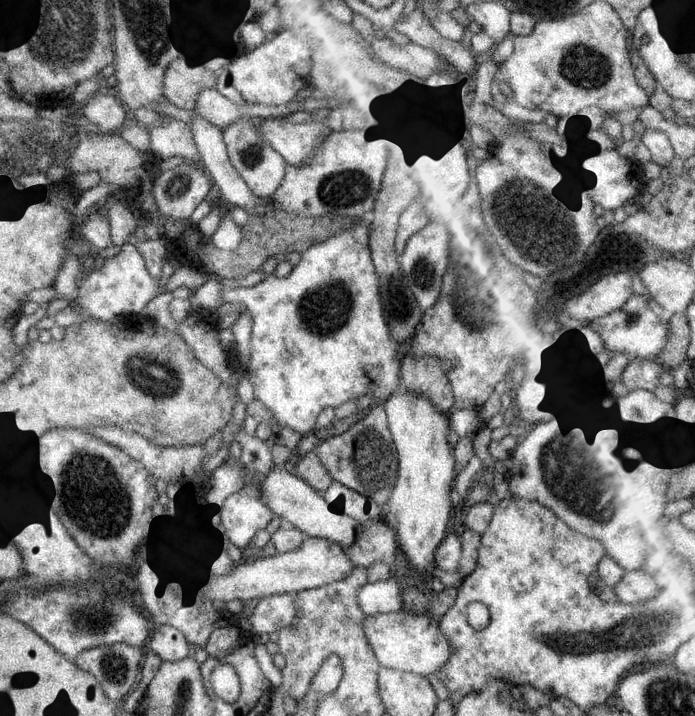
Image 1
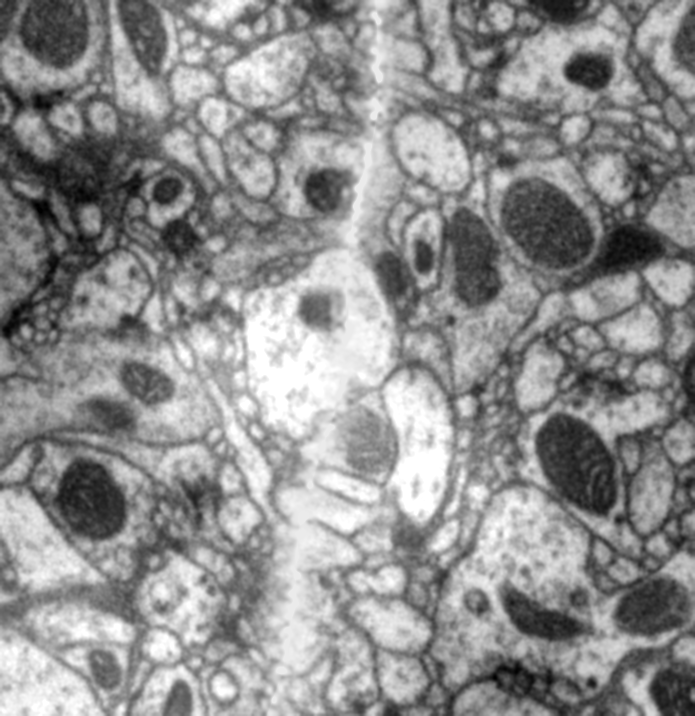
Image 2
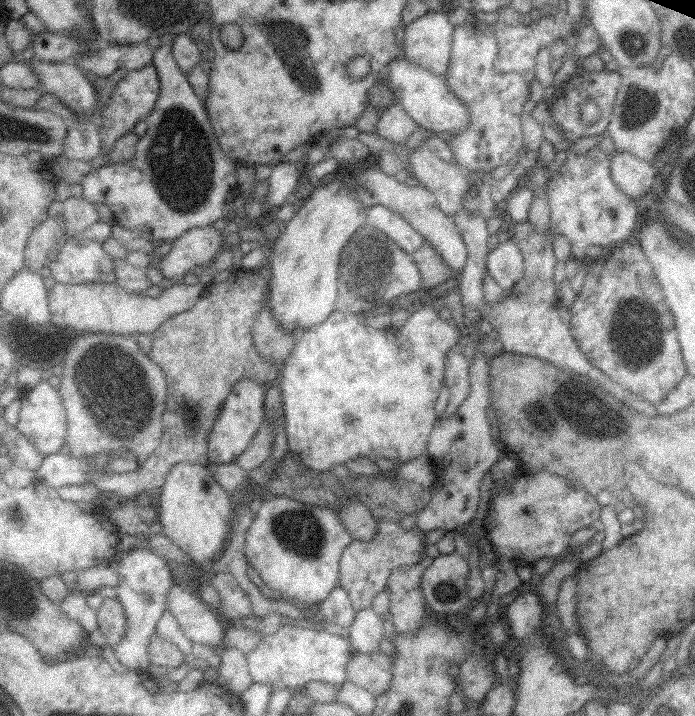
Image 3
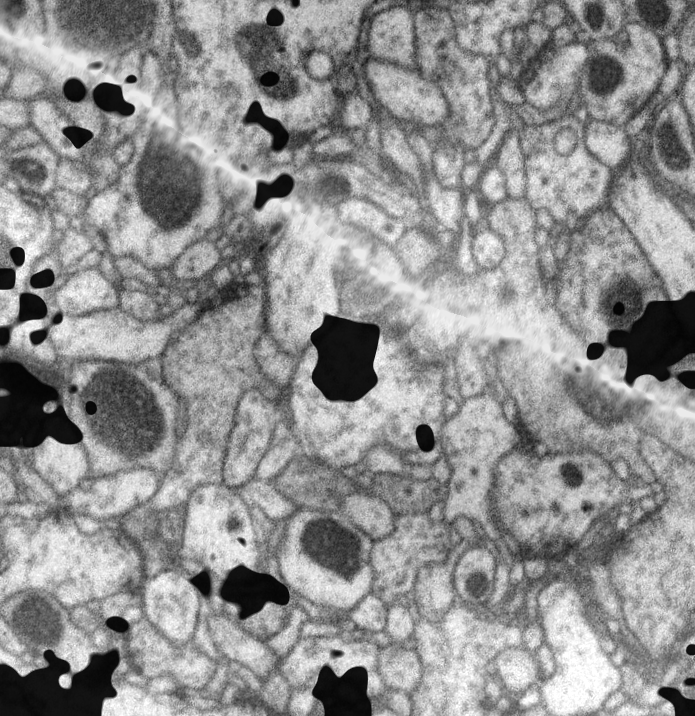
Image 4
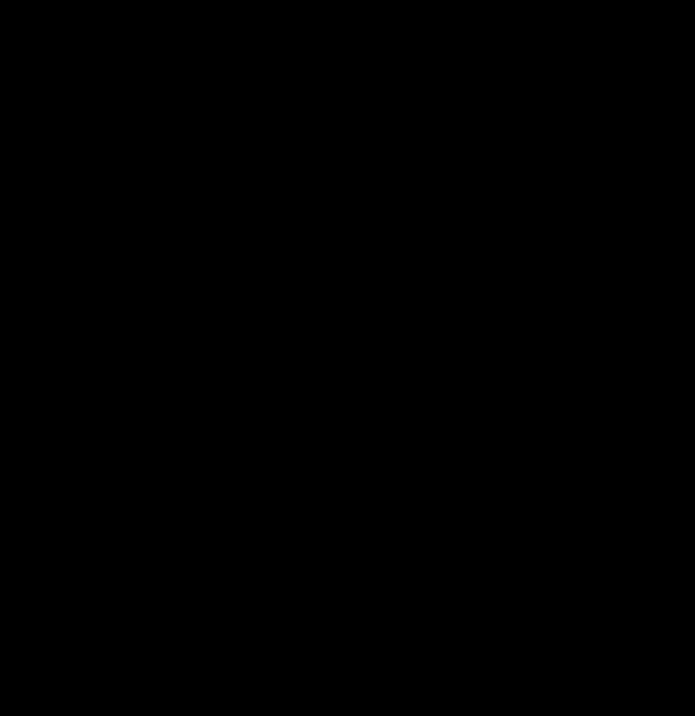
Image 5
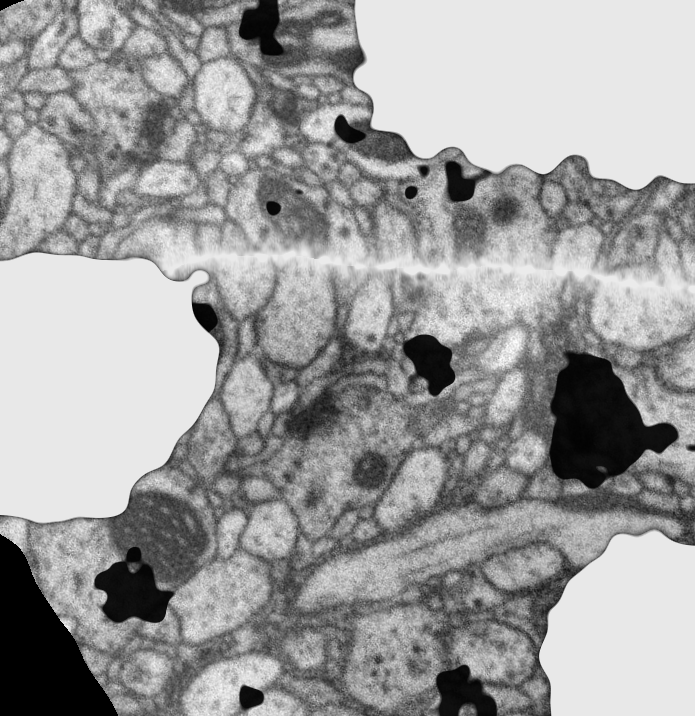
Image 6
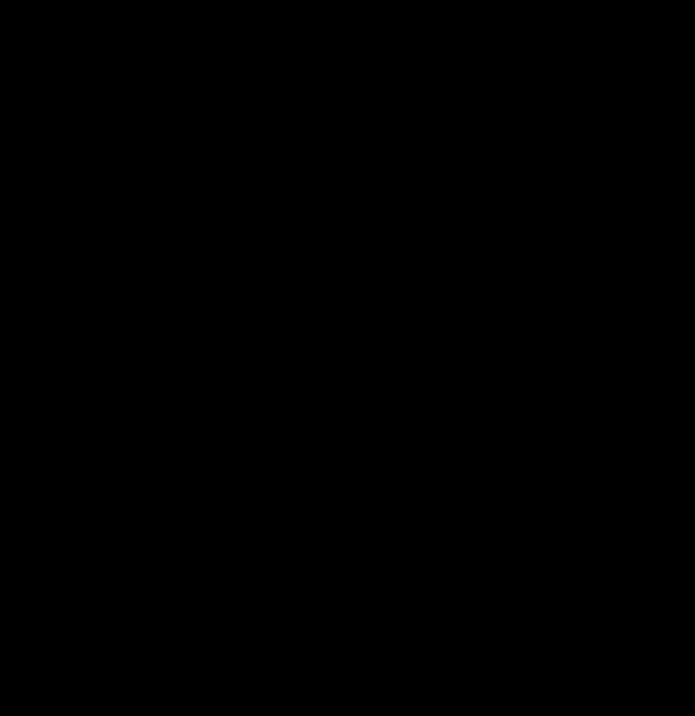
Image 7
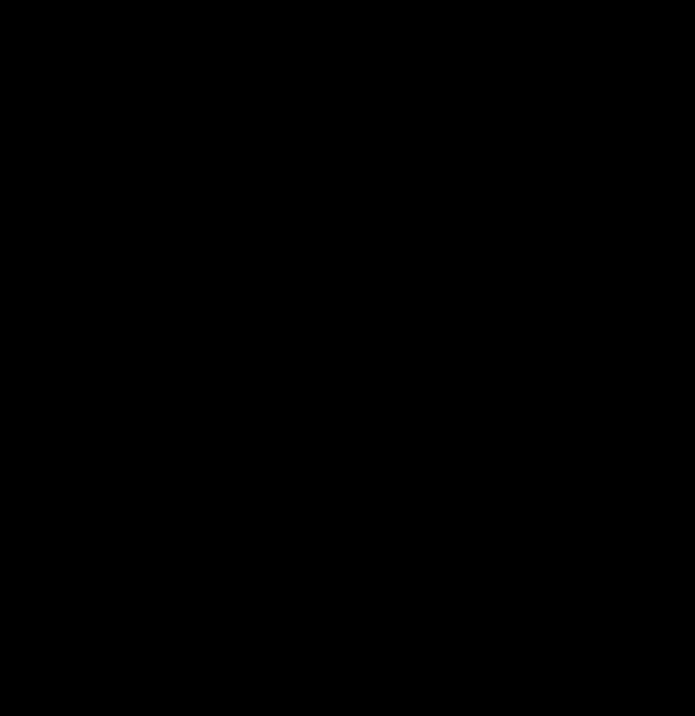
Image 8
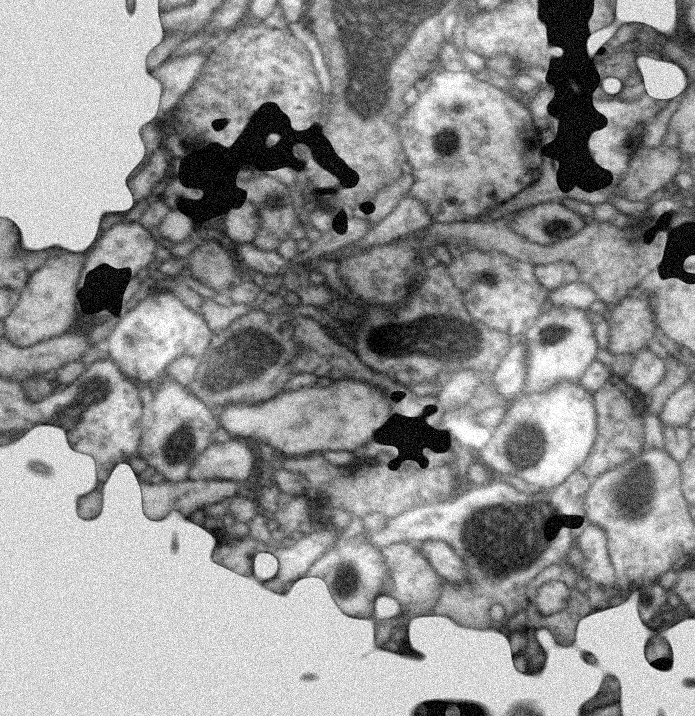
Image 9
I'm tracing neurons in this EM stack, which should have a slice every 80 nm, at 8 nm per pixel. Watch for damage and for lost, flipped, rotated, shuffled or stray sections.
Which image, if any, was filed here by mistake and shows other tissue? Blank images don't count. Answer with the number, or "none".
6

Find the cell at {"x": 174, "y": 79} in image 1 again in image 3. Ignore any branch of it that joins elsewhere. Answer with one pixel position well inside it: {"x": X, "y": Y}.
{"x": 372, "y": 672}

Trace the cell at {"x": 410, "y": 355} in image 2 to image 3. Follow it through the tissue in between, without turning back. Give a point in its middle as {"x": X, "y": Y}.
{"x": 274, "y": 341}

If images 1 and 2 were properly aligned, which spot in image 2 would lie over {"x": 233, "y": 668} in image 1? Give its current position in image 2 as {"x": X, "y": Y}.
{"x": 228, "y": 670}

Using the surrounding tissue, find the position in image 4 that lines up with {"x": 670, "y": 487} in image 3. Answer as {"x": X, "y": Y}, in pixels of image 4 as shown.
{"x": 689, "y": 458}

